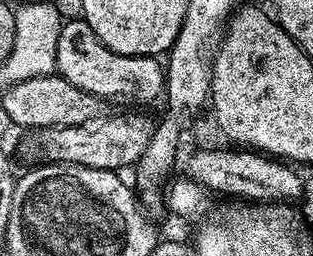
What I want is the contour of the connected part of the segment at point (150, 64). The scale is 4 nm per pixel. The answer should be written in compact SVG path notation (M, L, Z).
M68 20L59 27L56 42L56 72L72 86L97 96L103 102L109 100L135 100L138 104L146 104L163 95L164 68L152 56L121 56L113 52L88 26L88 22Z

